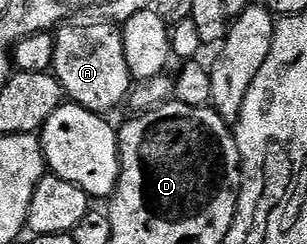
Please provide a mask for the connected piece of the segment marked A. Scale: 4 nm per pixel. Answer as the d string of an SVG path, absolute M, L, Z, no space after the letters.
M85 21L77 25L81 27L69 26L73 25L62 26L56 32L52 74L57 77L64 94L72 102L87 108L88 111L110 113L109 111L115 110L120 103L122 106L128 100L130 90L135 82L133 75L127 69L127 57L123 53L122 28L108 21Z

